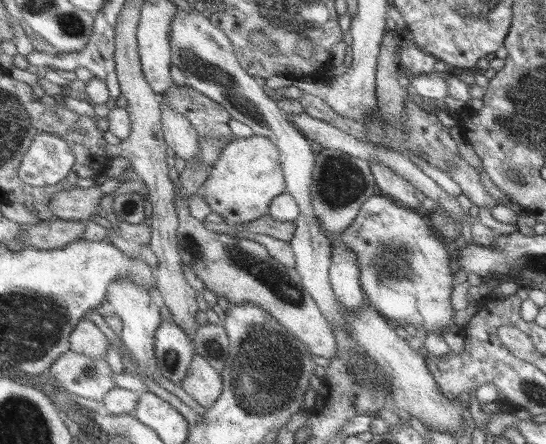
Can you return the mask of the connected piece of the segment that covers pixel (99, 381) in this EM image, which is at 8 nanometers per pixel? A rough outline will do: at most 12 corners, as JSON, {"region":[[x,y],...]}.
{"region":[[71,349],[50,369],[73,395],[104,401],[117,387],[105,358]]}

